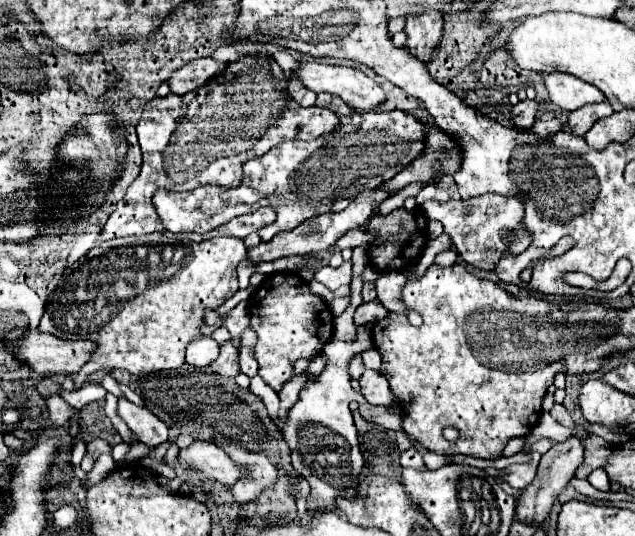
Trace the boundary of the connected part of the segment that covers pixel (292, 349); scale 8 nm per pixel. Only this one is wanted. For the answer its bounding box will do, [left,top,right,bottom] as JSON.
[248,272,334,392]

